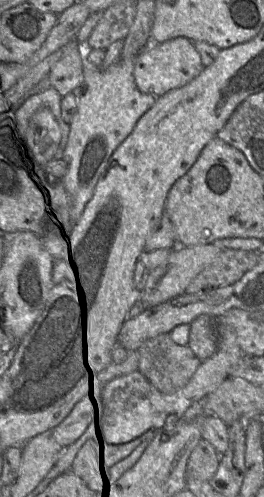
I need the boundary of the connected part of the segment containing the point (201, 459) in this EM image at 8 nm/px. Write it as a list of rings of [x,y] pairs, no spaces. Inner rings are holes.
[[[202,438],[188,459],[186,480],[190,477],[194,481],[210,481],[220,463],[220,457],[212,444]]]

